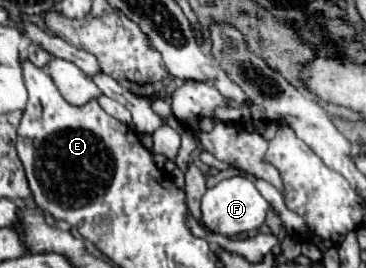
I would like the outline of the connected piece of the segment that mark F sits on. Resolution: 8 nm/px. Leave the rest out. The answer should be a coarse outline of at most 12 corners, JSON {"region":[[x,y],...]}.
{"region":[[249,179],[205,191],[201,221],[235,237],[259,229],[269,203]]}

